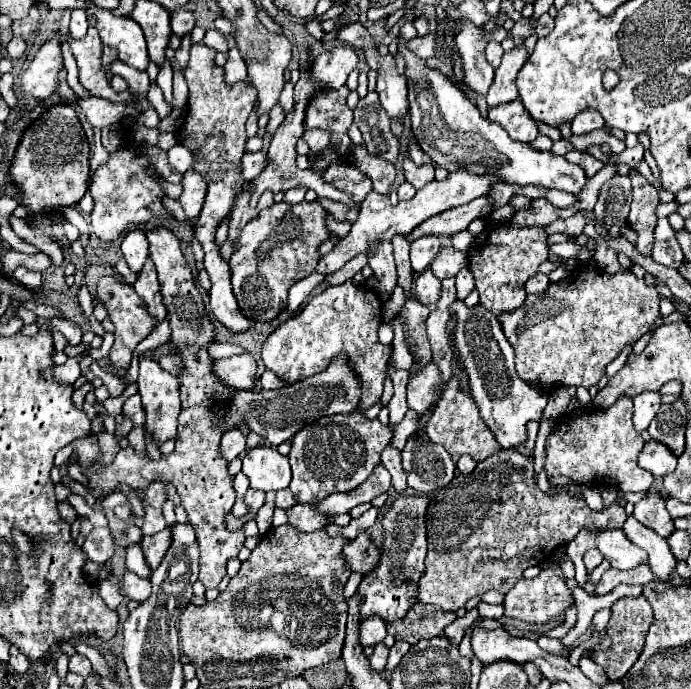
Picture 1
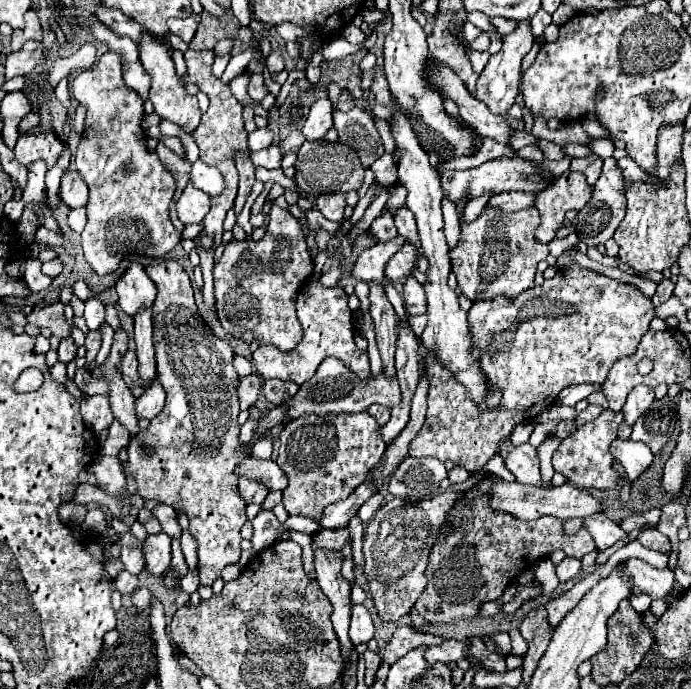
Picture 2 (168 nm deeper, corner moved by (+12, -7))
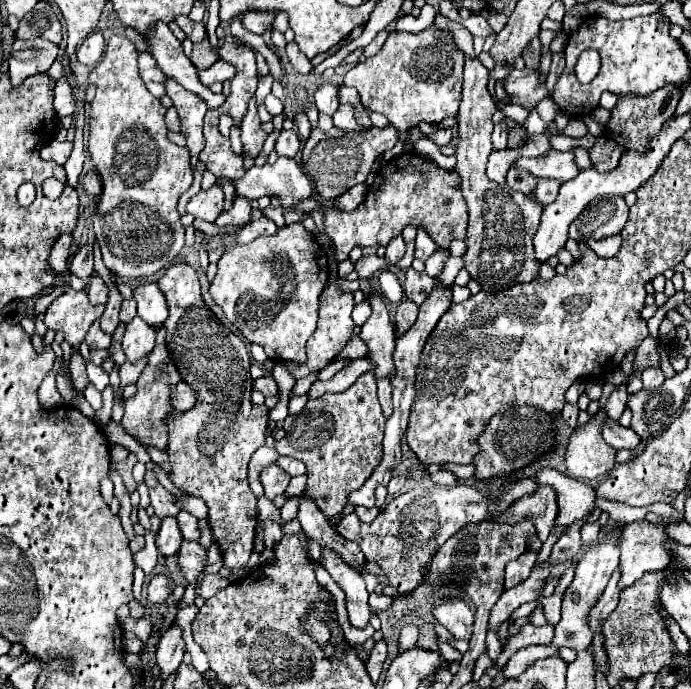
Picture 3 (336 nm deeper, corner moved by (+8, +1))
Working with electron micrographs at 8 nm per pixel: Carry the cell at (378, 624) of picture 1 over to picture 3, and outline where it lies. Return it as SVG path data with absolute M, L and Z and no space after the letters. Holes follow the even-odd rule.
M330 549L322 551L322 565L332 575L332 579L340 585L340 589L346 593L346 609L348 609L350 623L358 629L364 629L370 623L372 609L368 605L368 591L362 575L352 567L348 567Z

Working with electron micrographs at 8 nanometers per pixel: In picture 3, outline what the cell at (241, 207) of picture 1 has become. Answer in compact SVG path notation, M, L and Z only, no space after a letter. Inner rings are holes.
M254 99L250 101L248 113L246 113L246 117L244 117L242 125L240 125L240 139L242 139L242 157L250 155L252 159L256 159L260 149L262 149L262 145L264 145L266 133L260 127L260 119L258 119L258 111L256 111L256 105L254 105Z

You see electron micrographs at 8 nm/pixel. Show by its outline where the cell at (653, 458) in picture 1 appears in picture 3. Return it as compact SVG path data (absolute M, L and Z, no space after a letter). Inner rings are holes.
M606 421L604 429L602 429L602 437L604 441L614 447L614 449L628 449L628 451L636 451L642 443L642 439L632 431L622 427L618 421Z

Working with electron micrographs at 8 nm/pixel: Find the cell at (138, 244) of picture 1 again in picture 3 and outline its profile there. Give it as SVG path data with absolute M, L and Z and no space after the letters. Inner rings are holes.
M146 283L138 285L134 289L134 301L138 303L138 315L148 323L148 325L162 325L168 317L168 305L164 299L164 293L158 289L156 283Z

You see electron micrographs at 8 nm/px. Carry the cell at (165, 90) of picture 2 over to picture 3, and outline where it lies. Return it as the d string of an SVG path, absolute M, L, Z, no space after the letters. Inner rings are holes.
M166 77L166 81L164 81L164 89L180 115L182 133L188 139L190 155L198 155L204 149L202 121L204 121L208 107L204 105L204 101L200 101L200 97L196 97L196 93L184 89L180 83L172 81L170 77Z

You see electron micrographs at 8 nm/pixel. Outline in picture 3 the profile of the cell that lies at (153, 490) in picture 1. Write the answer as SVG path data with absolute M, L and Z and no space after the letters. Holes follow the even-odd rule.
M180 511L176 515L176 521L180 525L180 531L182 531L182 537L188 539L188 541L198 541L200 537L200 529L198 529L198 519L186 511Z

